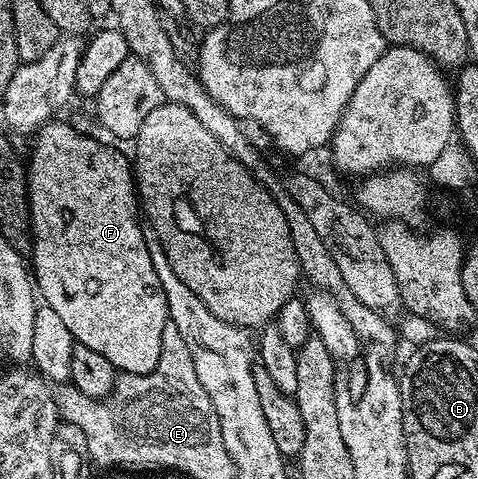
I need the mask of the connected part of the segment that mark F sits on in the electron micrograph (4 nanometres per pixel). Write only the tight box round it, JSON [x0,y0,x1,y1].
[26,120,168,374]

